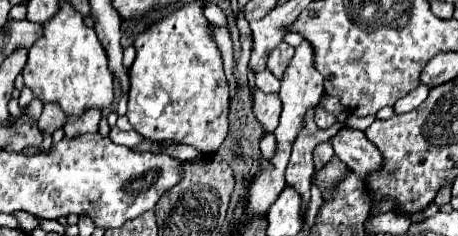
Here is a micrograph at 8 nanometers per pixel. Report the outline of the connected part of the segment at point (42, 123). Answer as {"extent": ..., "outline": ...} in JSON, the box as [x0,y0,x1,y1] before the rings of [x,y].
{"extent":[37,103,67,135],"outline":[[[47,103],[47,105],[43,107],[43,113],[41,113],[37,125],[39,125],[39,131],[53,135],[57,129],[63,127],[65,121],[67,121],[67,119],[65,119],[61,107],[59,107],[57,103]]]}

